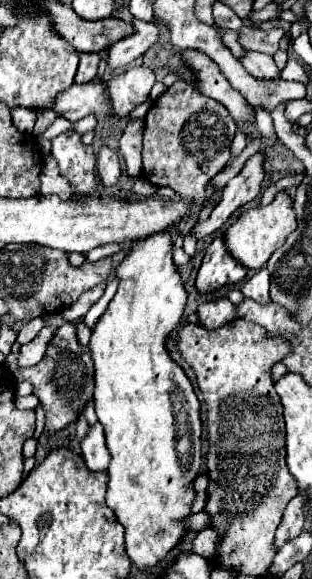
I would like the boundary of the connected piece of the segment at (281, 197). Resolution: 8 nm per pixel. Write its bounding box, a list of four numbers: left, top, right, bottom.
[224,192,296,270]

